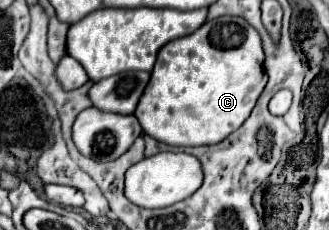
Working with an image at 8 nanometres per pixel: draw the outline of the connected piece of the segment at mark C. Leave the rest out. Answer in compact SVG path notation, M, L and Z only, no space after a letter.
M221 17L215 21L207 21L195 33L181 37L177 41L161 47L157 55L157 63L151 73L149 87L145 89L135 115L143 127L143 131L157 141L177 145L177 147L193 147L193 145L215 145L221 139L229 137L235 129L243 125L243 121L251 115L259 95L265 87L263 75L263 45L259 33L241 17Z

